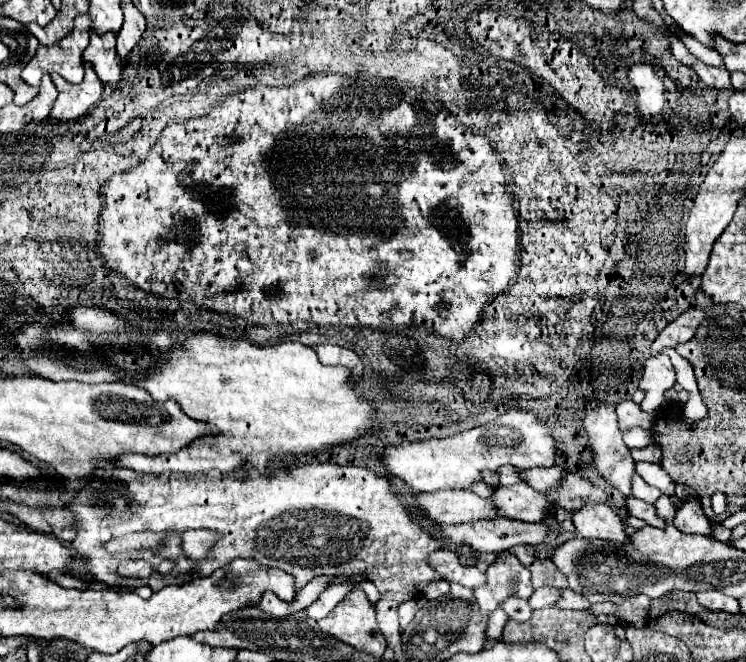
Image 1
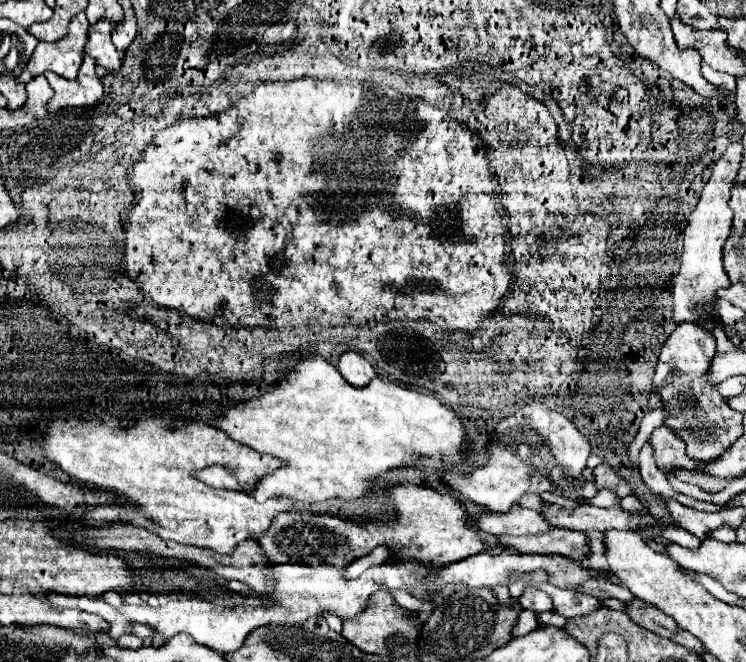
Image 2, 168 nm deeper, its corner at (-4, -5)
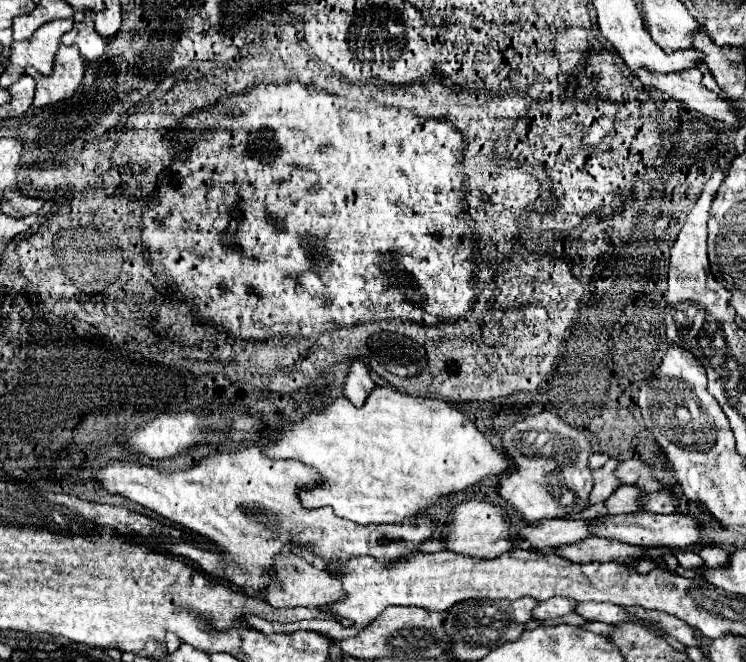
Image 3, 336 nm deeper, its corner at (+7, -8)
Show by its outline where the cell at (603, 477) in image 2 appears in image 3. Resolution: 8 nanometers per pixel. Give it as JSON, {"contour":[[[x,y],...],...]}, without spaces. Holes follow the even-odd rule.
{"contour":[[[627,460],[621,462],[615,470],[615,476],[621,480],[621,484],[629,484],[629,486],[637,486],[643,492],[655,492],[661,490],[661,484],[653,478],[651,474],[651,466],[641,462],[641,460]]]}

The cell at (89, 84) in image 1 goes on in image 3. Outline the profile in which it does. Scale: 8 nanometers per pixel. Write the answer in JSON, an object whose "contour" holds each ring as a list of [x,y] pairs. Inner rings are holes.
{"contour":[[[75,46],[59,48],[55,56],[55,68],[51,76],[41,76],[39,72],[31,70],[31,76],[37,82],[35,90],[35,106],[49,106],[67,98],[75,96],[85,72],[85,62]]]}

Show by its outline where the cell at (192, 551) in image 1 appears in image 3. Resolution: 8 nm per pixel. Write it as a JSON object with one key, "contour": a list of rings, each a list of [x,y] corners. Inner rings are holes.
{"contour":[[[281,552],[281,556],[277,556],[277,584],[269,584],[269,588],[263,590],[263,598],[275,608],[285,608],[285,606],[315,608],[321,604],[335,602],[341,596],[343,592],[339,580],[331,578],[329,574],[309,564],[305,558],[297,556],[295,552]]]}

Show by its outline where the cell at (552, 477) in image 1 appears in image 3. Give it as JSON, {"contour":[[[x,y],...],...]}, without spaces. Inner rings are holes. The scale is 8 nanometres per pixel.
{"contour":[[[621,486],[607,500],[605,508],[609,514],[627,514],[639,510],[639,496],[643,492],[637,486]]]}

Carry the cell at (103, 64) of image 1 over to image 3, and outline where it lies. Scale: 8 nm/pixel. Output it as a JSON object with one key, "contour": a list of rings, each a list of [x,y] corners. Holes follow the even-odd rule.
{"contour":[[[87,12],[85,20],[81,24],[75,24],[73,30],[63,36],[63,44],[77,44],[85,62],[95,62],[105,52],[105,42],[101,40],[101,36],[97,36],[97,32],[93,28],[91,12]]]}

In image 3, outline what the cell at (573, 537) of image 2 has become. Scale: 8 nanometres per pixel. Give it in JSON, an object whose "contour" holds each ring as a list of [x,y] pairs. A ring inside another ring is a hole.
{"contour":[[[591,536],[589,540],[581,540],[577,544],[565,544],[565,548],[555,548],[553,552],[557,552],[559,556],[565,556],[565,560],[573,560],[575,564],[609,562],[609,560],[623,564],[623,562],[641,558],[641,552],[637,546],[623,544],[611,538],[599,538],[599,536]]]}

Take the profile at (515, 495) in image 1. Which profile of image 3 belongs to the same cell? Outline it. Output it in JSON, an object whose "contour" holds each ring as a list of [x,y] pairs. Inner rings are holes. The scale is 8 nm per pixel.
{"contour":[[[631,512],[617,516],[599,516],[597,528],[593,528],[595,536],[613,538],[619,542],[635,544],[635,546],[669,546],[669,548],[687,548],[693,544],[705,544],[703,534],[699,532],[699,522],[685,514],[651,514],[651,512]]]}

